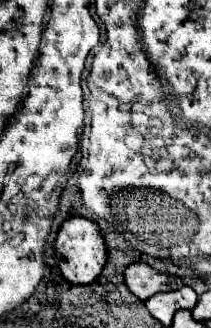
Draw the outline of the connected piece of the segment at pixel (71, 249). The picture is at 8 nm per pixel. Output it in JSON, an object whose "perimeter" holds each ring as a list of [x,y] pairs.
{"perimeter":[[[69,217],[55,239],[55,251],[57,251],[57,265],[63,273],[63,277],[69,283],[77,283],[77,285],[85,285],[85,283],[93,283],[107,261],[107,247],[105,247],[105,239],[103,233],[99,229],[97,223],[85,219],[85,217]]]}

